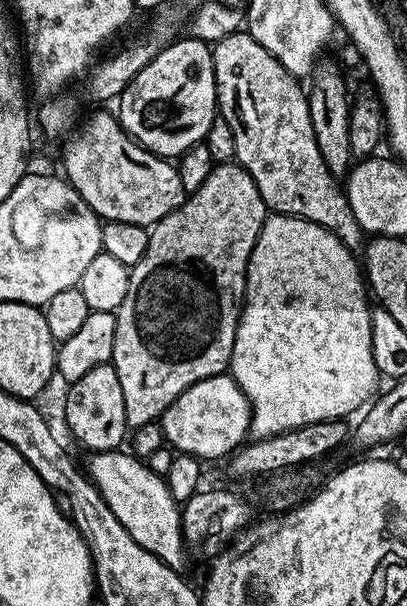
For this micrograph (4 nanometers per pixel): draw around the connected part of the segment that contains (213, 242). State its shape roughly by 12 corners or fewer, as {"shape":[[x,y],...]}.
{"shape":[[236,161],[153,223],[115,311],[125,420],[228,371],[267,217]]}

